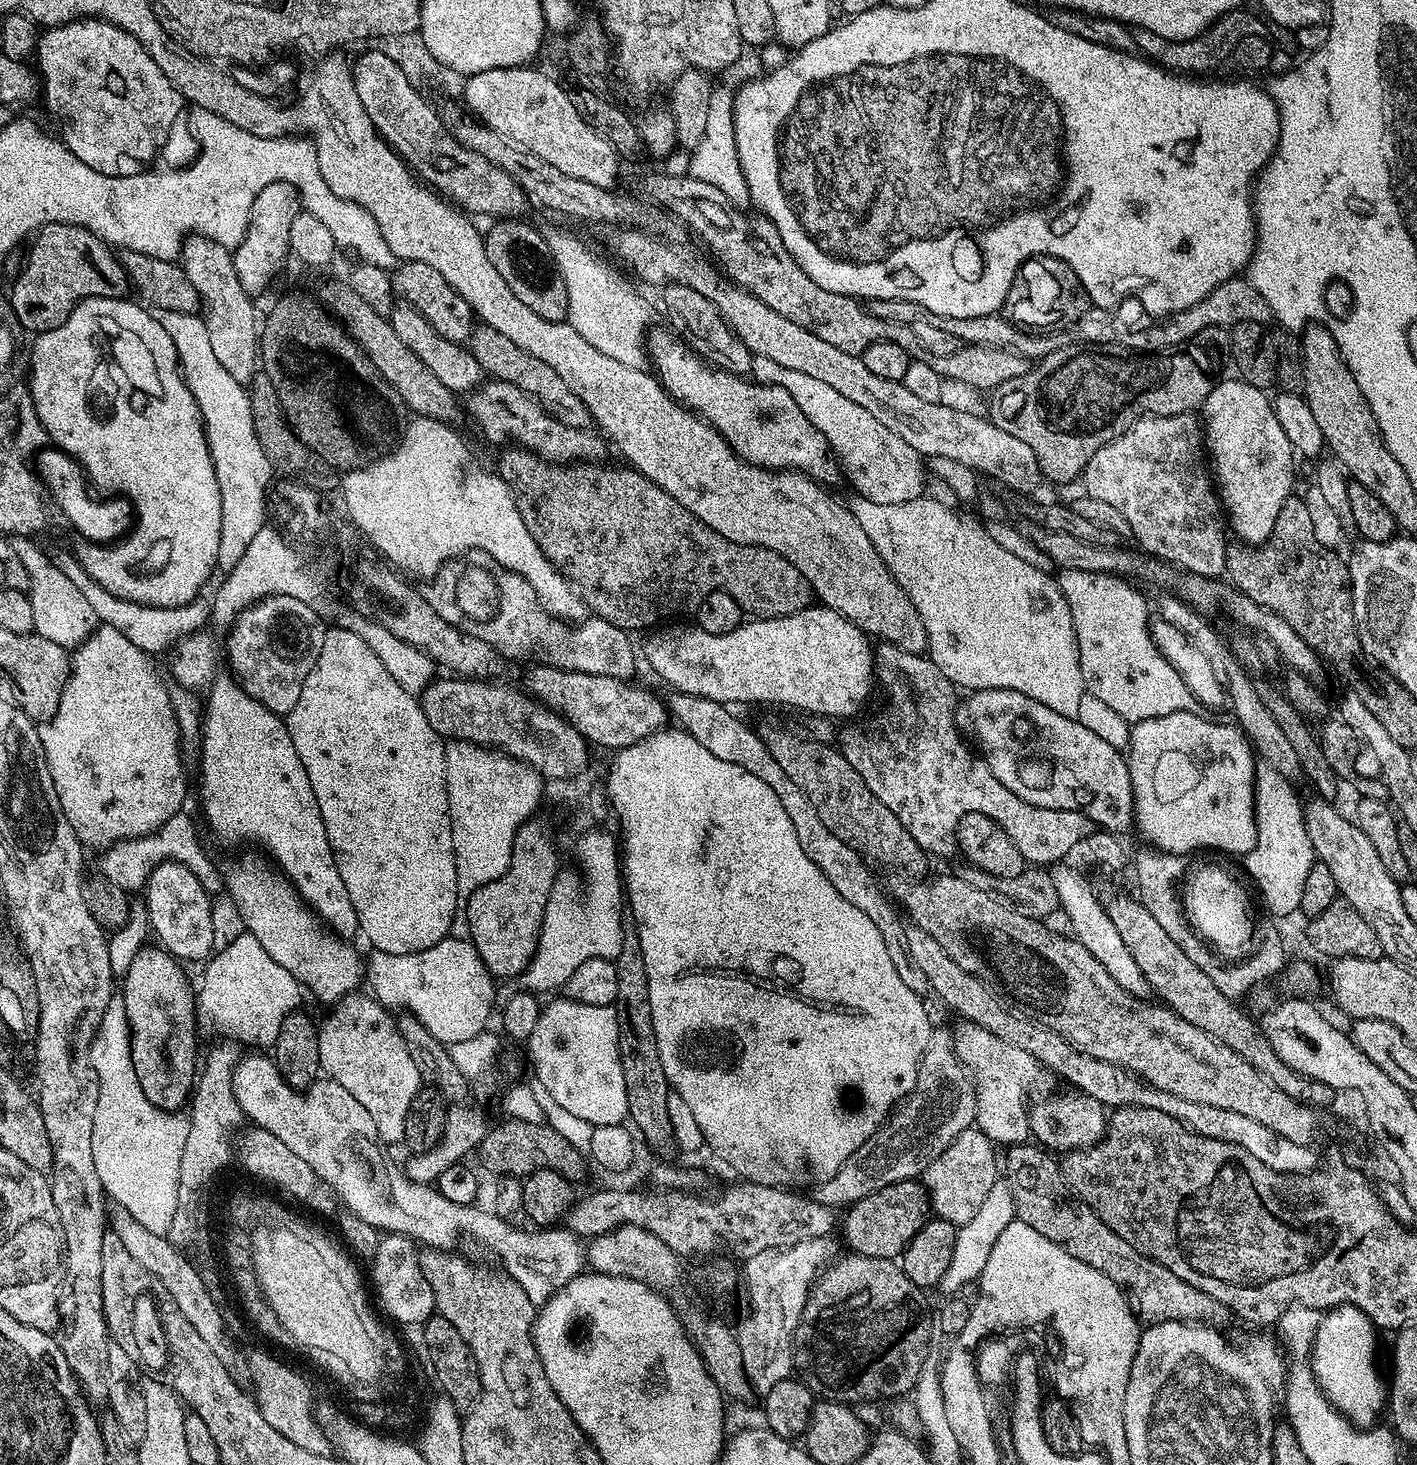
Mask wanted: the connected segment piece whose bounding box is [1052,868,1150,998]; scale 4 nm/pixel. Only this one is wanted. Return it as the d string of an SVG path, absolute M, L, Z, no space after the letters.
M1060 868L1052 876L1052 884L1056 887L1056 896L1060 899L1065 914L1068 915L1068 924L1072 927L1071 935L1074 939L1086 946L1086 950L1090 950L1094 958L1098 958L1104 972L1110 974L1110 978L1114 978L1114 982L1118 982L1118 986L1122 986L1122 990L1127 992L1129 997L1147 997L1150 987L1142 970L1138 968L1138 962L1134 960L1134 954L1130 954L1129 947L1122 942L1122 934L1118 934L1114 922L1110 922L1107 907L1102 900L1100 904L1095 890L1088 885L1087 878L1072 868Z

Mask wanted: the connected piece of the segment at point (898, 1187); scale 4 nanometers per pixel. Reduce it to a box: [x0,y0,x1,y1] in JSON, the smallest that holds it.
[842,1179,930,1260]

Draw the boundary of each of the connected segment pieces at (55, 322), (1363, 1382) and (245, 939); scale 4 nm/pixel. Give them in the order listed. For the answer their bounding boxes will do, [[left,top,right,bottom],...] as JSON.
[[12,223,130,334],[1310,1304,1386,1426],[196,932,301,1048]]

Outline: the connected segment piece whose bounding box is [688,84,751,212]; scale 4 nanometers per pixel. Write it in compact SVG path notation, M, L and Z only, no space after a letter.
M720 84L715 85L710 94L709 117L706 118L706 131L702 134L699 146L691 153L688 174L694 179L706 182L716 188L717 193L732 204L735 211L747 211L751 207L745 176L738 162L737 142L734 138L733 102L731 91L728 92Z

